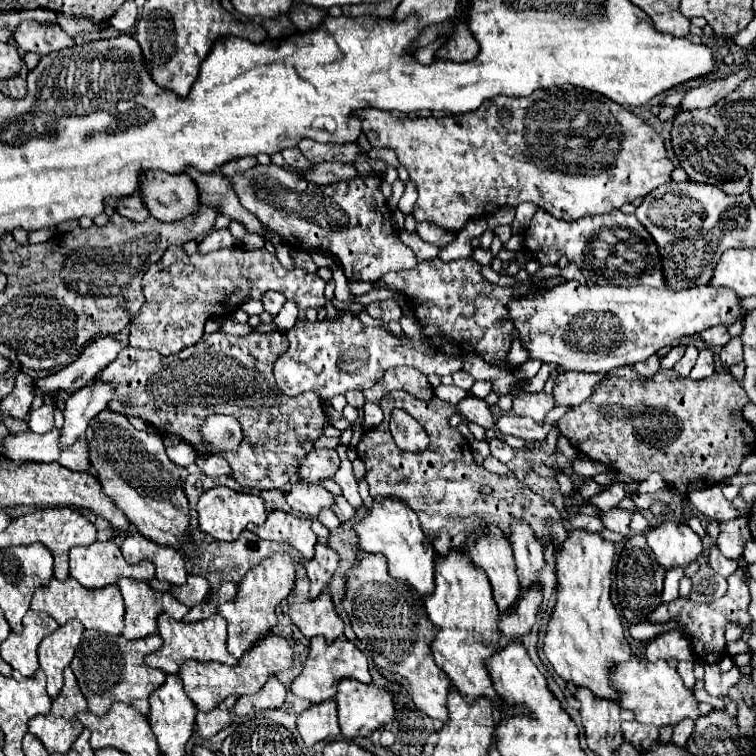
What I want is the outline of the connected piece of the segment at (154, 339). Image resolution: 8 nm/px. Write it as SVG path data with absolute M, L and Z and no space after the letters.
M169 246L143 278L145 304L131 322L129 346L153 348L163 356L177 354L203 338L207 318L225 316L247 298L259 300L263 292L275 290L287 300L293 300L299 310L309 306L320 308L326 304L325 286L326 282L317 274L309 274L301 268L285 270L277 256L269 254L265 248L249 252L241 246L229 246L209 254L187 256L183 248Z

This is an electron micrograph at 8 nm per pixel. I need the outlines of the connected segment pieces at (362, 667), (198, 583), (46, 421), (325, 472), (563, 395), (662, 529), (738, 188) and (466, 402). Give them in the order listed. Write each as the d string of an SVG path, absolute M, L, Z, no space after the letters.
M315 636L311 638L311 646L309 646L309 656L307 662L303 666L303 672L293 680L291 684L291 692L299 698L309 700L311 704L319 704L325 702L329 698L335 696L337 692L337 682L343 678L355 678L363 684L371 682L371 674L369 674L369 662L367 656L349 640L345 638L337 638L331 644L325 642L325 638Z
M189 574L187 576L187 582L183 586L173 586L169 582L159 582L157 578L153 580L147 580L151 586L155 586L157 590L169 590L181 604L185 606L195 606L199 604L211 590L209 582L203 578L203 576L197 576L197 574Z
M43 396L43 406L29 414L29 428L35 434L45 434L53 428L53 412L57 410L57 396Z
M313 450L309 454L309 458L305 458L305 462L301 464L299 470L299 478L311 484L317 484L323 478L333 478L333 474L337 472L339 466L339 458L335 450Z
M561 372L555 378L553 400L555 406L579 406L585 398L591 396L591 388L605 374L587 374L587 372Z
M663 520L647 532L647 544L663 568L685 568L703 552L701 538L677 520Z
M741 178L741 180L731 180L731 182L723 182L719 184L719 188L725 192L725 194L743 194L749 190L749 178Z
M467 396L467 398L463 398L463 400L457 404L457 408L459 408L459 414L467 416L467 420L477 422L477 424L483 426L485 430L489 430L489 428L495 430L493 416L491 416L491 412L489 412L489 408L487 408L487 404L485 404L483 400L479 400L479 398L475 398L475 396Z

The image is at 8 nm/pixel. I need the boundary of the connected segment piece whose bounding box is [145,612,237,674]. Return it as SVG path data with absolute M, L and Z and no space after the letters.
M165 612L165 614L159 614L157 626L159 626L159 636L163 638L163 646L157 652L145 656L145 662L153 668L161 668L163 672L177 674L179 666L189 658L193 658L193 660L215 660L215 662L223 662L223 664L237 664L237 660L225 648L227 622L217 612L211 614L209 618L197 620L197 622L183 622L183 620L177 622Z

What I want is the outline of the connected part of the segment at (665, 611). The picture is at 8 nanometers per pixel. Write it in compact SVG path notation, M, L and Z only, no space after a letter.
M737 570L737 574L731 574L727 578L728 588L727 594L711 604L697 604L689 598L677 598L673 602L663 602L661 606L657 606L657 610L649 616L651 622L667 622L667 620L677 620L683 626L687 626L689 630L689 638L693 644L695 654L701 658L701 662L705 664L713 664L723 656L725 650L725 628L727 624L735 622L739 626L751 626L752 620L747 612L747 606L751 602L749 588L743 580L743 572Z

